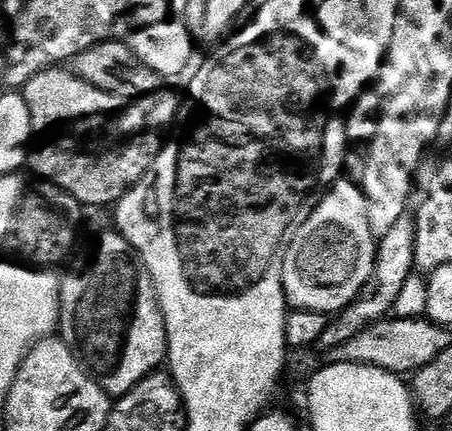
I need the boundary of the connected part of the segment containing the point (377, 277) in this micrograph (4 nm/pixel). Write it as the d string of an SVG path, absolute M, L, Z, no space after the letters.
M405 215L392 226L388 234L379 239L377 262L374 264L372 279L365 284L364 290L358 295L348 307L333 317L325 328L324 334L320 336L315 344L315 349L319 353L335 349L336 346L348 342L349 338L354 338L368 325L374 324L378 320L385 319L394 309L404 282L414 274L415 262L415 222L411 215Z

